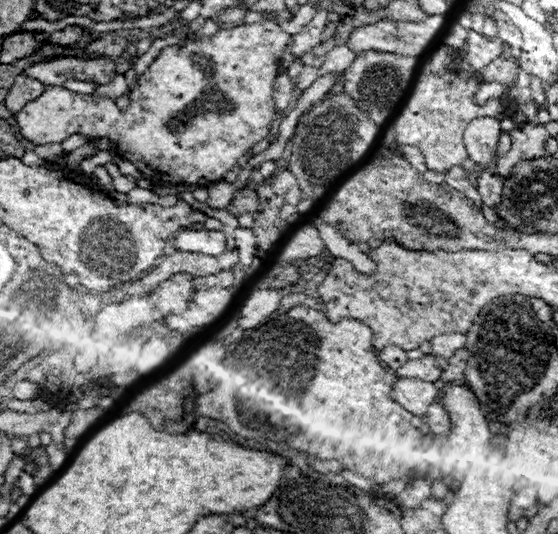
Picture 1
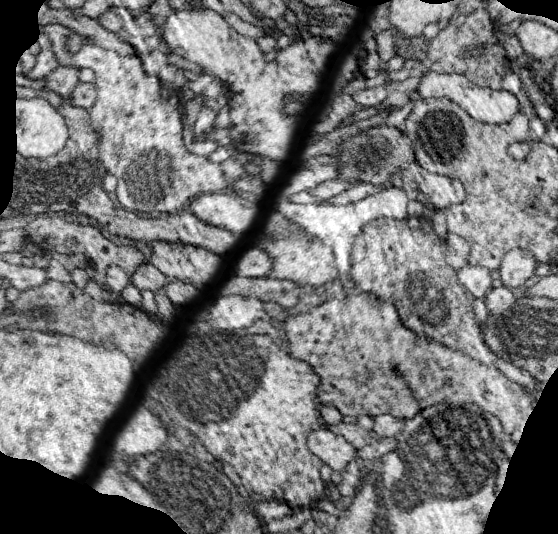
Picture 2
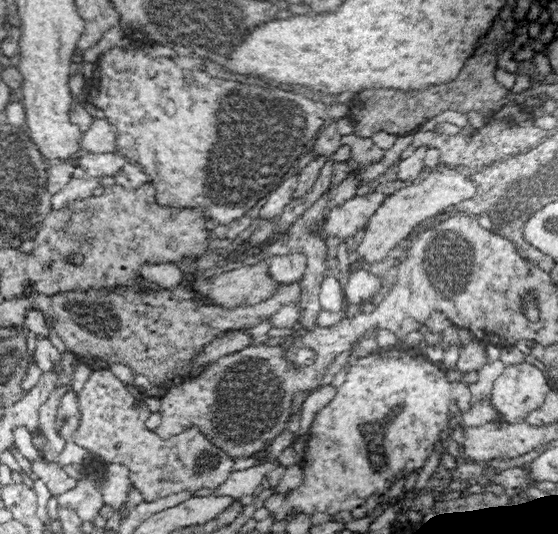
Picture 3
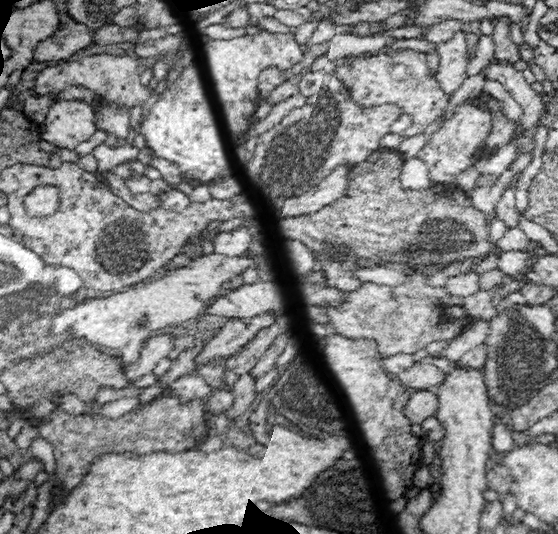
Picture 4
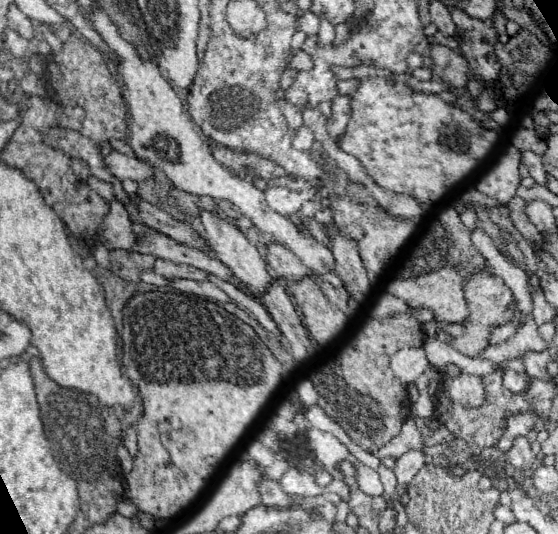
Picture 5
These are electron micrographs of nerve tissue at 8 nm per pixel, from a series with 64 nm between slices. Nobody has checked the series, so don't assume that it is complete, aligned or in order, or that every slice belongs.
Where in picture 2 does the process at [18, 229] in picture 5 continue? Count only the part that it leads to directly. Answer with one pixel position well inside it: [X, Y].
[63, 406]

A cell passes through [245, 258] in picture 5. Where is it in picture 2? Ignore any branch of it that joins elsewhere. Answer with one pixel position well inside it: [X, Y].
[198, 267]

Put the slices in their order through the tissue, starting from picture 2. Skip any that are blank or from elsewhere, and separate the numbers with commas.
2, 1, 3, 4, 5

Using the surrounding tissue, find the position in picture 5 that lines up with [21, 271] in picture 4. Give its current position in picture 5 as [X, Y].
[175, 25]

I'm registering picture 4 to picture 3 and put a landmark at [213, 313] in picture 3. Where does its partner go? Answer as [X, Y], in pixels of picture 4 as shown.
[311, 235]

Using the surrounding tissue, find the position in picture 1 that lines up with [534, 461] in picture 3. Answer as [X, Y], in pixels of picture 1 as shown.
[49, 47]

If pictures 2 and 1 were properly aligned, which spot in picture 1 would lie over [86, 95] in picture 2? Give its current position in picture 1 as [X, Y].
[0, 211]

